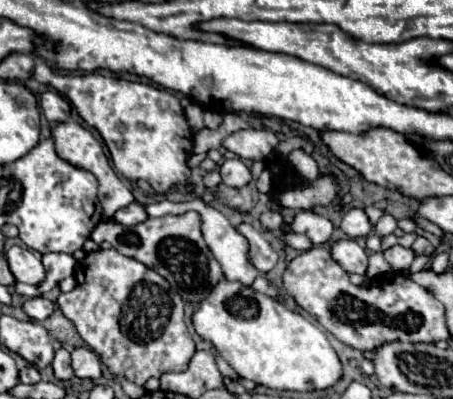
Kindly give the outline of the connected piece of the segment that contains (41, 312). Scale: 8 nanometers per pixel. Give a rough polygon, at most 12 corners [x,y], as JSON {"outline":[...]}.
{"outline":[[45,297],[23,303],[23,311],[35,321],[47,319],[55,305]]}

